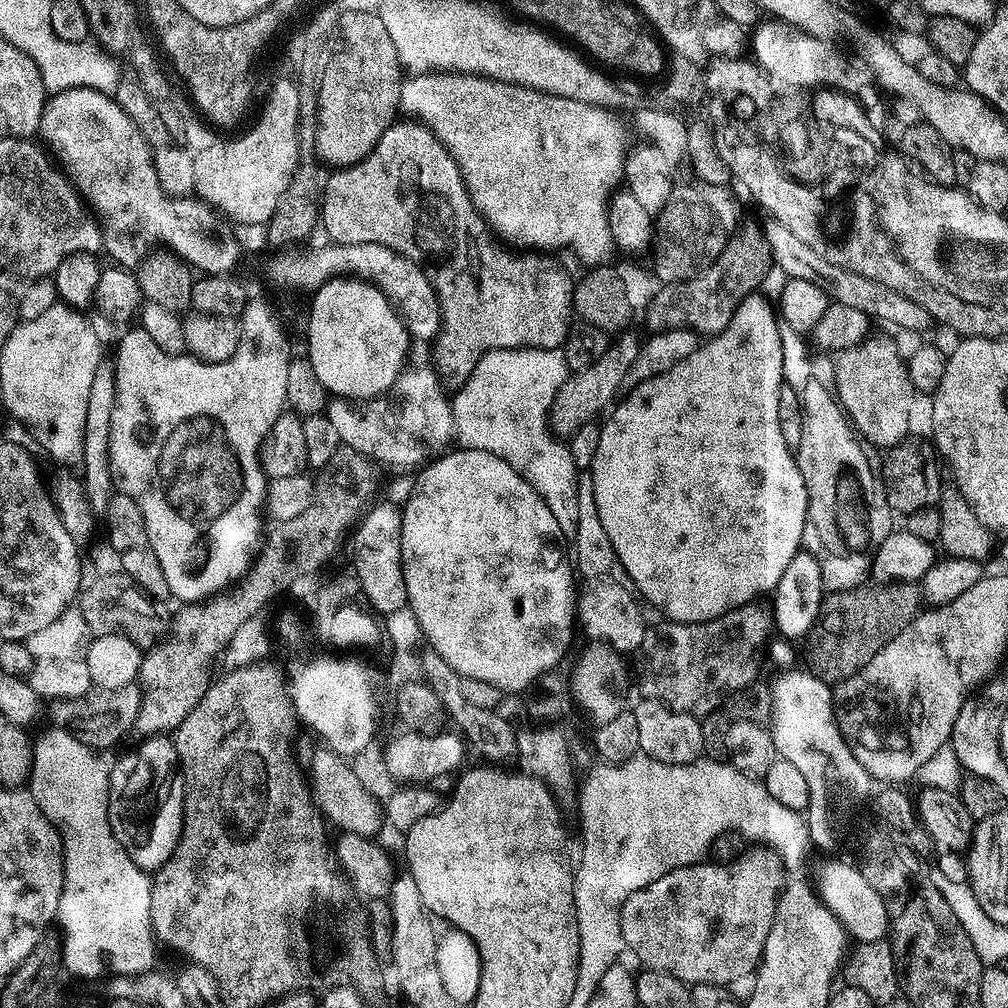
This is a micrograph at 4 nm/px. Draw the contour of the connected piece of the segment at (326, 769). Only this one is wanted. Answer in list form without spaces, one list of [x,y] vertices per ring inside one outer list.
[[[319,746],[308,756],[306,780],[310,785],[312,802],[329,825],[340,832],[353,832],[359,836],[375,837],[382,828],[382,812],[378,800],[364,789],[364,784],[347,768],[345,757],[337,756],[331,748]]]

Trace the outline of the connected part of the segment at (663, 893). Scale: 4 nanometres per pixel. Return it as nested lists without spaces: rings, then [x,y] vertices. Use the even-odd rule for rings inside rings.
[[[763,846],[749,847],[733,864],[701,862],[670,870],[670,874],[662,874],[662,878],[626,898],[620,915],[624,947],[644,963],[645,969],[668,972],[689,986],[732,986],[735,980],[751,977],[760,967],[766,938],[770,938],[770,926],[774,926],[776,901],[785,883],[782,858],[778,858],[773,848]]]

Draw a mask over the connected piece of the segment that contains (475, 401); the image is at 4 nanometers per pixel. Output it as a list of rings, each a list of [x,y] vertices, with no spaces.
[[[560,350],[487,352],[478,362],[478,366],[474,366],[468,381],[461,388],[455,389],[451,397],[459,443],[463,447],[486,450],[486,454],[502,458],[521,478],[530,482],[532,489],[550,508],[550,514],[554,516],[554,522],[558,522],[558,530],[564,538],[575,537],[578,526],[578,470],[574,466],[567,443],[554,435],[550,427],[550,417],[558,390],[569,375],[564,353]]]

